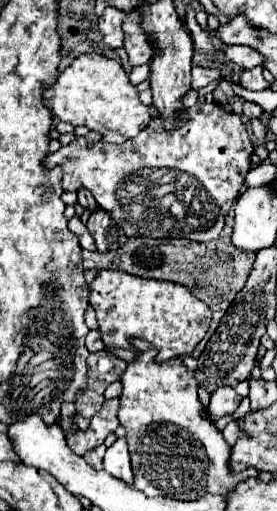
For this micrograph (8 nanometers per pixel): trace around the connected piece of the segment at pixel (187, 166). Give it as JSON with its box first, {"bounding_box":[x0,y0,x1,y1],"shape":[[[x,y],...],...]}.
{"bounding_box":[47,103,253,243],"shape":[[[207,103],[207,105],[195,105],[195,107],[187,109],[185,115],[183,115],[183,123],[173,127],[173,129],[165,129],[163,127],[163,117],[155,117],[135,139],[129,139],[121,145],[107,143],[99,133],[89,131],[87,135],[77,137],[69,145],[61,147],[57,153],[51,153],[47,157],[47,169],[55,167],[55,165],[61,165],[63,167],[63,189],[65,191],[77,191],[77,187],[89,189],[93,193],[97,205],[103,207],[103,211],[107,211],[111,217],[115,217],[115,221],[119,221],[119,227],[125,231],[127,237],[153,237],[153,239],[169,237],[169,239],[191,239],[191,241],[197,241],[197,243],[209,243],[209,241],[215,241],[219,237],[229,209],[235,205],[235,199],[239,199],[239,195],[241,195],[243,179],[245,179],[245,173],[249,171],[249,165],[251,165],[251,161],[249,161],[251,153],[253,153],[253,143],[251,143],[251,139],[247,135],[247,129],[245,129],[243,121],[239,119],[239,115],[225,113],[219,103]]]}

